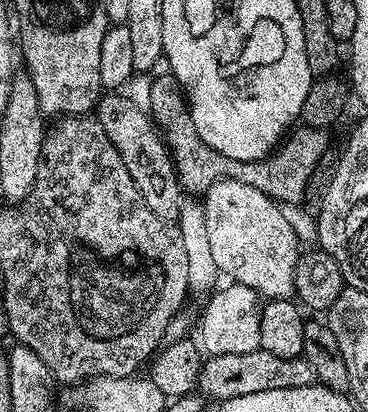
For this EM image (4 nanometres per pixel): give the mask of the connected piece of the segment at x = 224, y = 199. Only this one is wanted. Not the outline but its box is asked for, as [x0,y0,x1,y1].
[201,180,301,300]

